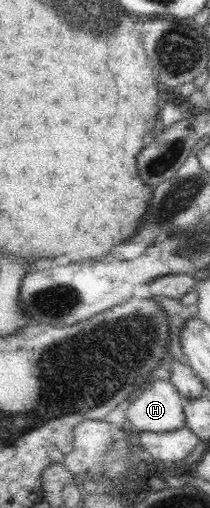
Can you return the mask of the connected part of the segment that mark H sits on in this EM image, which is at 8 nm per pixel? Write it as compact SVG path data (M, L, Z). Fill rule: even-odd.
M157 378L126 411L126 418L137 430L167 432L185 424L183 397L169 379Z

